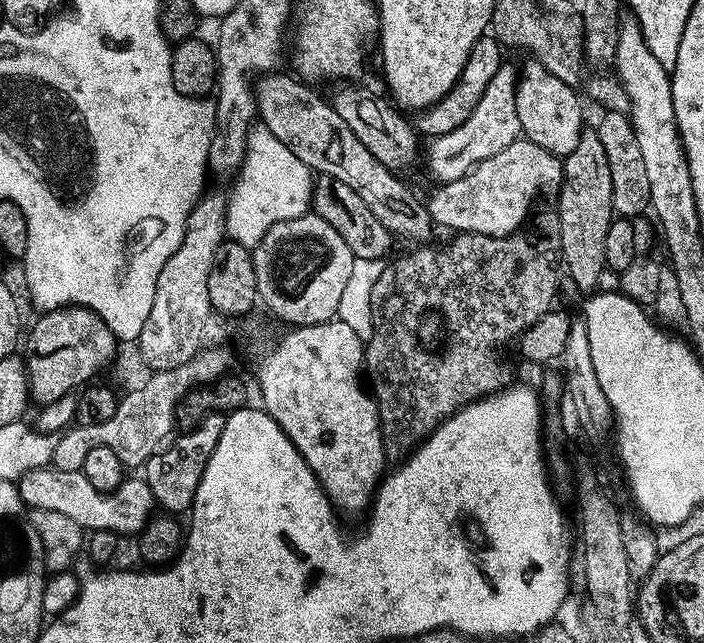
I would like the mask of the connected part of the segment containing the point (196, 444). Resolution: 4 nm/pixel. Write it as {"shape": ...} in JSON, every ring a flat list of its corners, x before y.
{"shape":[[211,412,206,418,202,418,202,422,198,422,198,426,181,431,176,441,173,439,163,450,153,451,145,459,142,478,150,486,153,501,159,507,161,504,165,513,181,514,180,512,187,513,191,509,202,482,202,474,210,462,210,454,214,454,214,446,218,446,218,438,222,438,225,419,225,413]]}

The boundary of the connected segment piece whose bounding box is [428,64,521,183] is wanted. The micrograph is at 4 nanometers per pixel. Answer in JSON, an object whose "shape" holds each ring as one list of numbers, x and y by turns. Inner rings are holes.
{"shape":[[502,64,498,73,494,74,486,86,486,92,479,99,473,113,466,118,466,122,452,130,450,134,437,136,429,143,431,146,428,150,428,166,439,183,448,183,464,177,478,161,493,157,510,142,519,139,521,124,517,112,513,106,504,108,504,85,513,85,515,80,516,70,508,64]]}

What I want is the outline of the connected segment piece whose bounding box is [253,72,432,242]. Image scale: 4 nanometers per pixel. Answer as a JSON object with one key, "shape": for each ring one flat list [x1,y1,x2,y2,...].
{"shape":[[265,73,253,83,253,100,261,125,270,130,278,142,282,142,290,154,298,158,313,173,338,179,361,198,371,216,389,233,400,238,424,242,432,230,427,205,418,200,413,192,382,166,362,145,346,122,339,117,332,104,324,99,307,83,291,75]]}

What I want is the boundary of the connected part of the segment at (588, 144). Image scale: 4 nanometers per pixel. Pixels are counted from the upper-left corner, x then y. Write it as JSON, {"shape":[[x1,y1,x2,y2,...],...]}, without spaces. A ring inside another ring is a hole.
{"shape":[[581,131,576,144,562,160,560,182,560,254,559,259,568,267,568,276,584,291,591,293,597,287,600,275,606,272,606,230,610,230,614,219,611,202,610,168,606,152,596,131]]}

